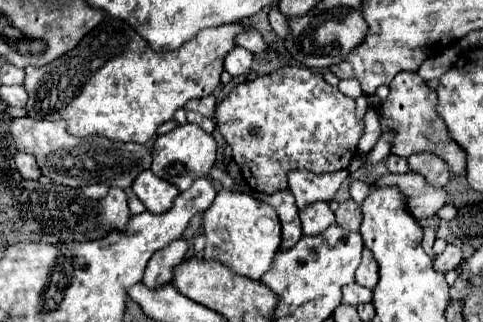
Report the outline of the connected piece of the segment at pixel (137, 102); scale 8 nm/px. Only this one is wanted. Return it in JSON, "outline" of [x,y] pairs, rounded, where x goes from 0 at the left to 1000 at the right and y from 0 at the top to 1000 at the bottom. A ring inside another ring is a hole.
{"outline":[[[219,50],[215,68],[182,99],[170,130],[141,168],[87,211],[54,211],[50,261],[62,292],[62,317],[54,323],[58,360],[104,373],[128,366],[141,379],[141,410],[153,422],[207,416],[248,441],[302,447],[311,422],[319,422],[323,398],[356,373],[360,348],[381,335],[389,311],[422,304],[443,286],[443,273],[455,261],[455,230],[464,224],[464,161],[489,149],[489,106],[505,99],[509,87],[518,81],[505,68],[480,68],[455,81],[451,93],[418,93],[410,118],[398,118],[373,155],[319,161],[265,68]]]}

